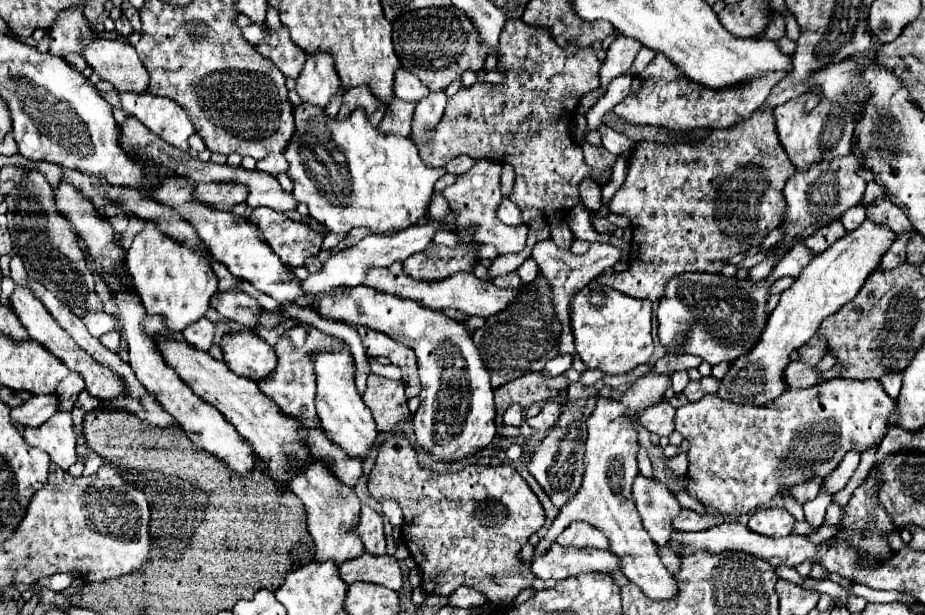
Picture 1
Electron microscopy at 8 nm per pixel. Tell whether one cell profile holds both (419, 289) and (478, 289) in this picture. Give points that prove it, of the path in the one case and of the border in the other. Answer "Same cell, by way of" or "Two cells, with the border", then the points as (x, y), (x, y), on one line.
Same cell, by way of (444, 291)

